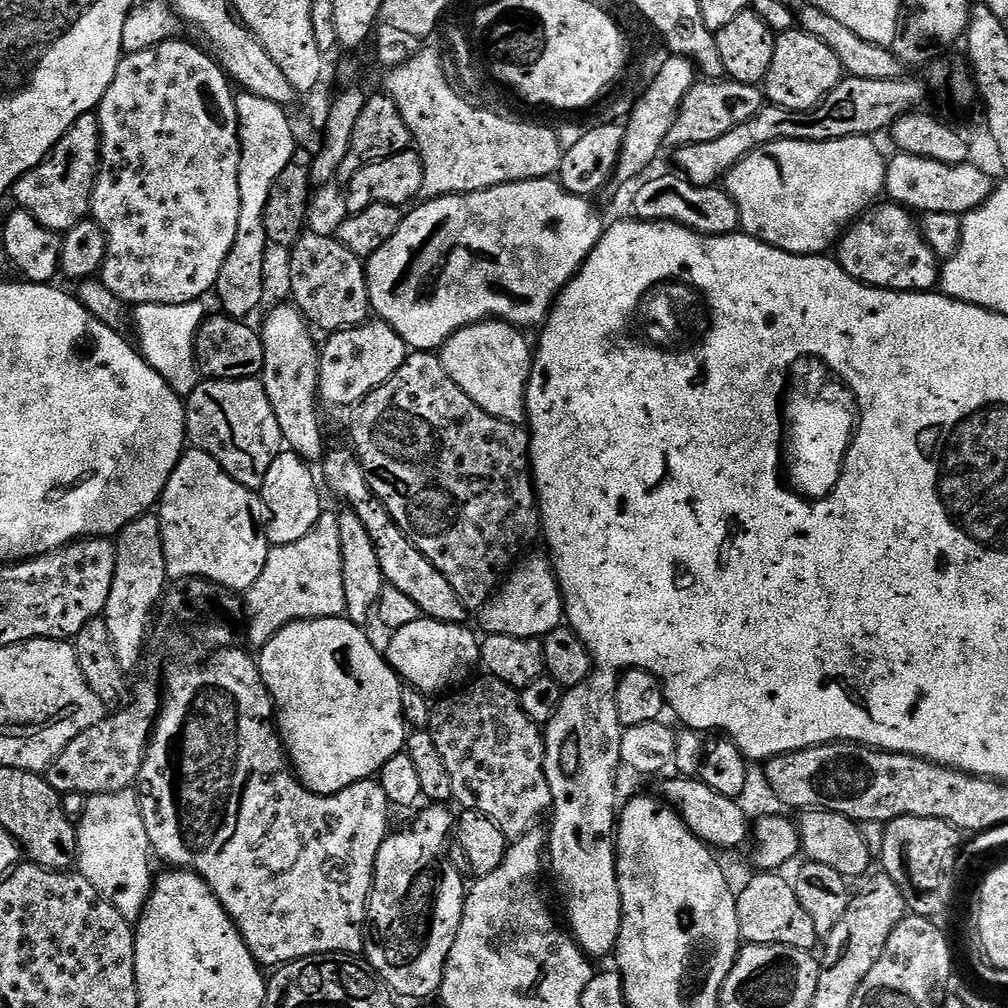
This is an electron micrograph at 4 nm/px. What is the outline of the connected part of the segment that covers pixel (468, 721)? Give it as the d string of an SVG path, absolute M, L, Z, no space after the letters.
M484 674L481 677L481 680L473 679L471 682L465 683L459 690L437 699L431 705L432 713L430 714L430 722L426 730L434 738L434 746L438 746L438 754L442 754L442 763L445 764L446 770L450 773L450 783L454 786L452 800L455 803L460 803L461 805L459 807L461 809L469 812L477 812L478 814L486 814L486 818L490 818L490 822L494 822L498 826L498 830L502 830L504 837L511 842L522 838L527 832L537 827L541 823L540 815L544 811L547 813L552 806L550 782L546 782L546 770L544 769L544 732L542 731L541 725L534 723L524 713L524 707L520 705L520 694L517 689L512 688L506 682L502 682L493 676Z

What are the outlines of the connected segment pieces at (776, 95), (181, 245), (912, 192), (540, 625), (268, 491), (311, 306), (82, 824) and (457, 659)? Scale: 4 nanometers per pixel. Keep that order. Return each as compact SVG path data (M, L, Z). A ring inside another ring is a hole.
M803 30L782 32L776 36L774 58L770 58L770 70L762 91L769 105L791 112L805 112L817 108L840 85L844 75L844 67L826 42Z
M177 38L141 52L127 53L114 74L114 82L110 82L99 108L94 113L97 126L100 128L100 165L96 169L96 178L92 183L90 216L104 232L104 261L101 263L98 279L124 306L138 304L178 306L203 301L205 299L203 296L215 289L219 271L234 244L238 228L240 194L238 192L240 123L236 113L236 96L223 68L203 47L201 48L187 44L183 38Z
M896 154L887 161L884 192L891 203L899 204L916 214L945 212L960 216L980 208L992 193L991 180L975 162L966 164L943 164L921 156Z
M547 555L523 557L508 573L500 587L492 593L487 604L479 609L480 624L487 635L510 634L514 638L543 638L555 628L561 627L565 619L564 599L560 596L560 583L552 570Z
M289 450L281 451L280 455L274 458L274 462L270 462L270 470L266 470L264 484L258 490L260 499L264 501L264 533L268 535L269 545L298 542L298 538L306 538L306 534L314 530L322 511L321 485L318 483L317 473L315 476L311 470L313 469L307 461L298 453Z
M305 231L291 245L290 251L290 286L292 287L290 300L313 329L321 328L324 334L331 334L347 328L358 328L369 319L368 273L365 261L361 257L350 254L350 250L346 250L346 246L342 246L340 241L333 237L319 237L318 234L309 231Z
M135 791L103 792L83 801L84 813L76 824L78 850L75 867L78 875L86 878L122 918L129 922L139 920L142 910L152 893L154 871L150 855L146 826L142 822L140 798Z
M421 618L410 622L410 626L395 629L389 636L392 636L388 640L388 648L386 647L389 666L396 671L396 675L407 687L416 688L429 698L447 693L453 686L463 685L473 675L471 672L480 664L480 640L464 624L443 624L437 620Z

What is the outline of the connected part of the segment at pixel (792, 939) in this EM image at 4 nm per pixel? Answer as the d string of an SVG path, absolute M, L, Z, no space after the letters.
M756 874L744 889L739 889L736 909L741 941L750 944L781 944L805 950L815 949L815 944L818 944L810 914L802 910L802 902L798 902L795 887L789 881L787 884L780 874Z

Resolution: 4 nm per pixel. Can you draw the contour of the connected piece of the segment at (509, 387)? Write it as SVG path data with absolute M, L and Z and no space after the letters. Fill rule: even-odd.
M490 319L459 329L456 335L460 336L454 337L448 349L446 344L439 353L450 378L454 378L457 386L470 394L472 401L482 406L486 414L494 414L511 424L523 425L526 420L524 393L532 376L534 355L530 344L524 341L525 333L502 320Z

